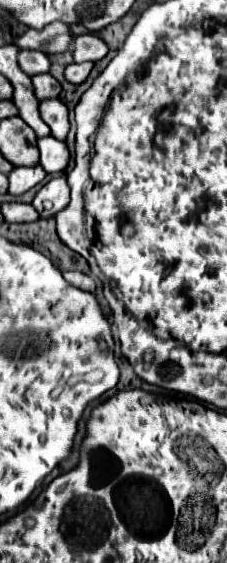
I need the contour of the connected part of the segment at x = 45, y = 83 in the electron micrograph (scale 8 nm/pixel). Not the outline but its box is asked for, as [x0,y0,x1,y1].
[33,74,61,100]

